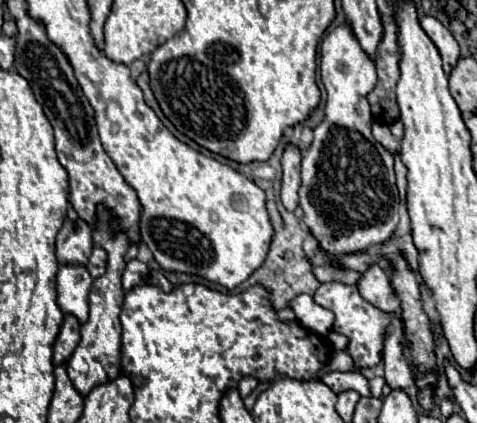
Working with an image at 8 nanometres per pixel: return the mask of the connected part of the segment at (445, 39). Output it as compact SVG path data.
M423 16L421 26L423 26L425 34L433 40L433 44L439 48L439 54L443 58L443 70L445 70L445 74L449 74L455 68L457 60L459 60L457 40L449 32L449 28L441 20L437 20L433 16Z

